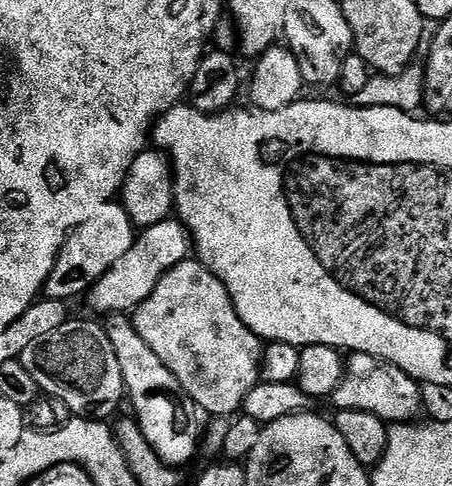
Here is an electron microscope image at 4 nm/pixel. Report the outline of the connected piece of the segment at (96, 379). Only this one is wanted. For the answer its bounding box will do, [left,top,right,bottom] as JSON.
[19,321,126,420]

